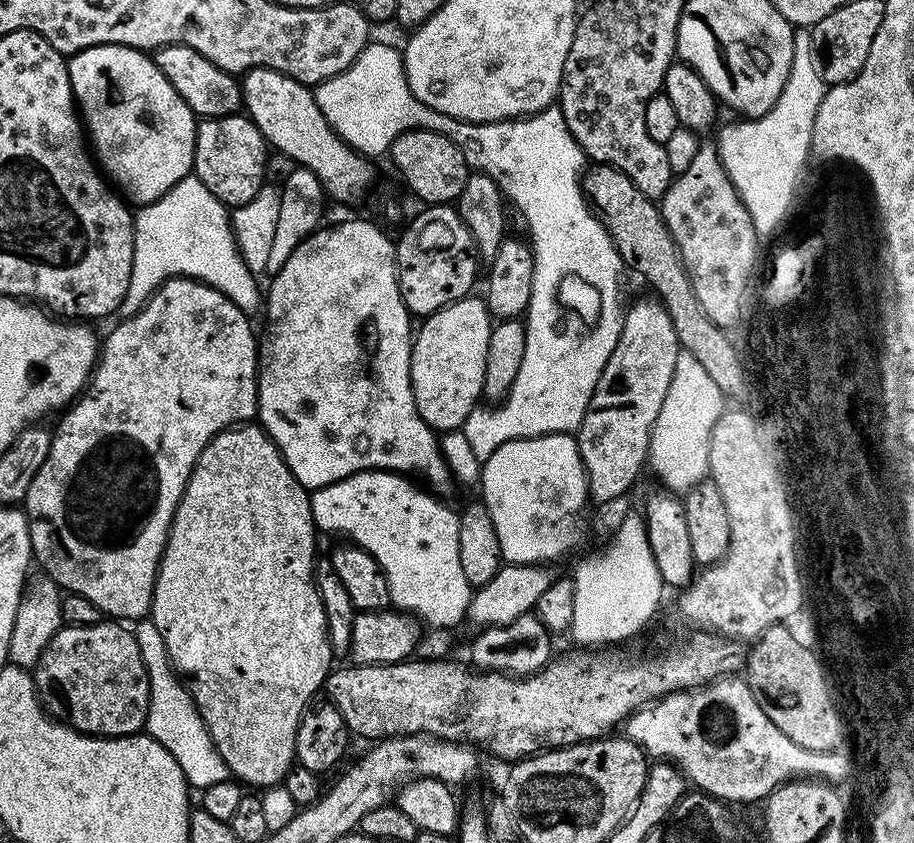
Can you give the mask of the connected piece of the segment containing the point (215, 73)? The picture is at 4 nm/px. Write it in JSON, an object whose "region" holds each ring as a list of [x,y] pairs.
{"region":[[[167,44],[165,48],[155,49],[154,59],[158,70],[166,74],[166,82],[178,90],[180,97],[190,106],[197,117],[235,116],[242,108],[242,88],[237,77],[224,72],[214,62],[210,62],[198,50],[185,44]]]}

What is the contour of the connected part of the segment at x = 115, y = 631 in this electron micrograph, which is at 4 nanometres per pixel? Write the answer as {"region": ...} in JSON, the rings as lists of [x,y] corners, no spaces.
{"region":[[[104,622],[108,624],[72,624],[69,626],[61,626],[50,638],[50,642],[40,652],[40,657],[36,659],[34,667],[31,669],[30,675],[33,684],[36,686],[36,698],[40,701],[40,707],[48,713],[54,720],[66,724],[70,728],[82,732],[86,736],[135,736],[148,723],[148,671],[142,662],[142,654],[140,647],[136,641],[135,635],[130,631],[127,632],[125,625],[120,622]]]}

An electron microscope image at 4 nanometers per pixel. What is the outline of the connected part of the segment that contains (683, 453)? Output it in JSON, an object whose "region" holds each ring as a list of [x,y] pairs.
{"region":[[[681,350],[647,449],[647,463],[656,471],[657,478],[668,487],[665,489],[669,493],[687,494],[697,484],[705,483],[709,475],[710,434],[714,434],[714,426],[726,410],[724,403],[724,392],[718,390],[714,378],[706,374],[706,369],[698,362],[698,358]]]}

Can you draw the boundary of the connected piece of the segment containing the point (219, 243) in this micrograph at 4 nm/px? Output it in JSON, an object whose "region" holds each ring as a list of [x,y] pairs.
{"region":[[[195,174],[181,178],[165,196],[160,196],[153,204],[145,204],[134,216],[134,258],[130,270],[130,286],[126,289],[126,298],[122,298],[119,315],[127,318],[139,312],[144,304],[152,297],[152,293],[166,280],[173,278],[187,278],[200,280],[214,290],[226,294],[234,306],[238,306],[246,313],[255,313],[256,307],[262,304],[262,288],[256,285],[257,273],[247,268],[242,254],[236,246],[235,234],[232,232],[232,222],[229,209],[202,182]]]}

